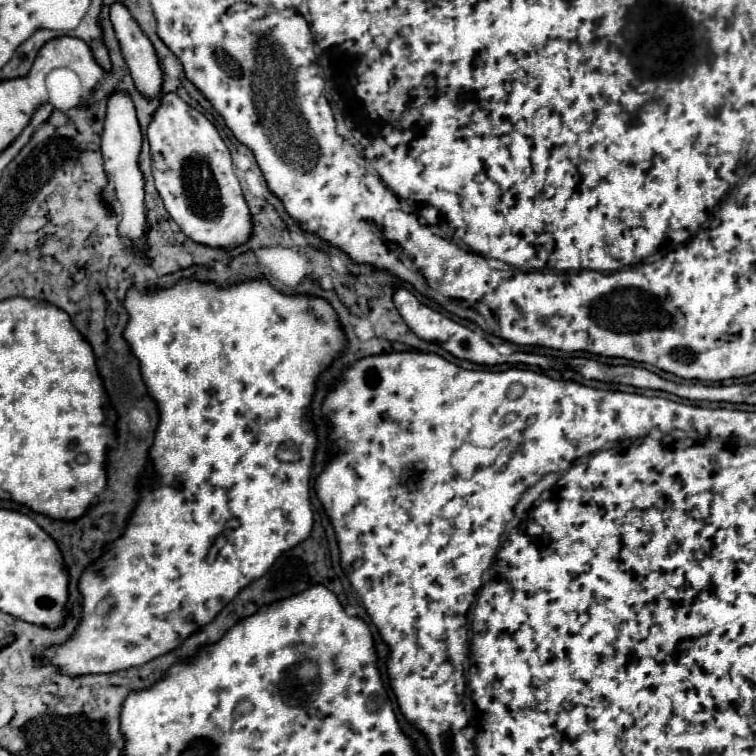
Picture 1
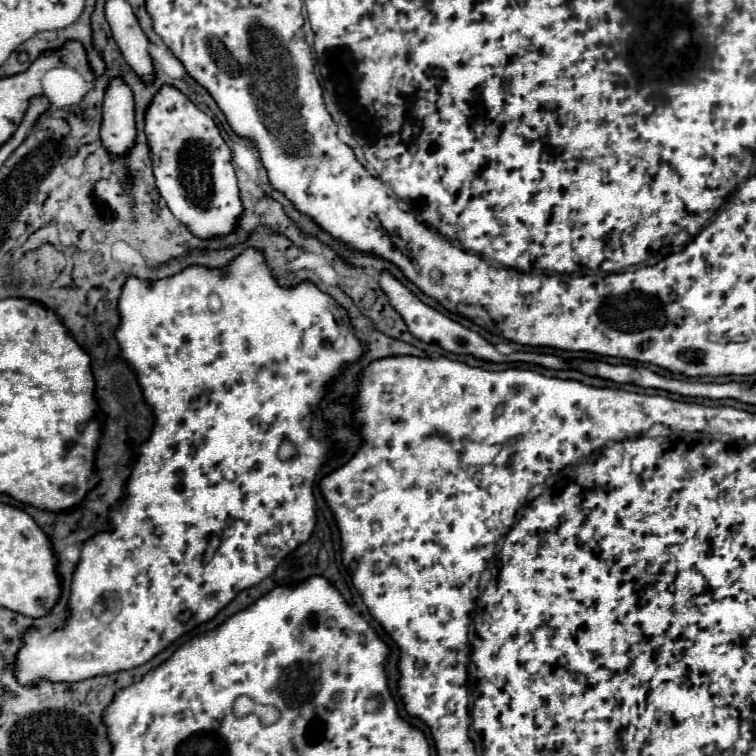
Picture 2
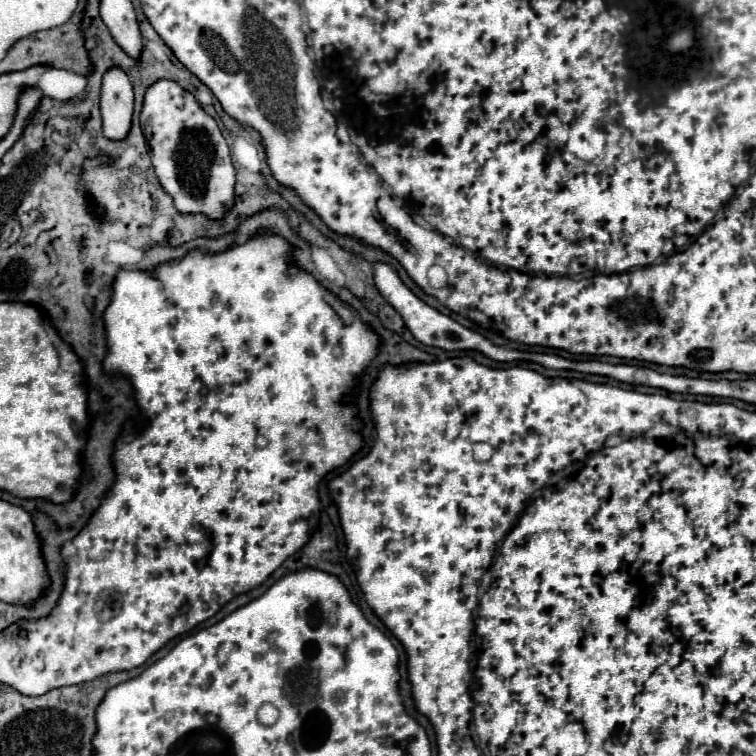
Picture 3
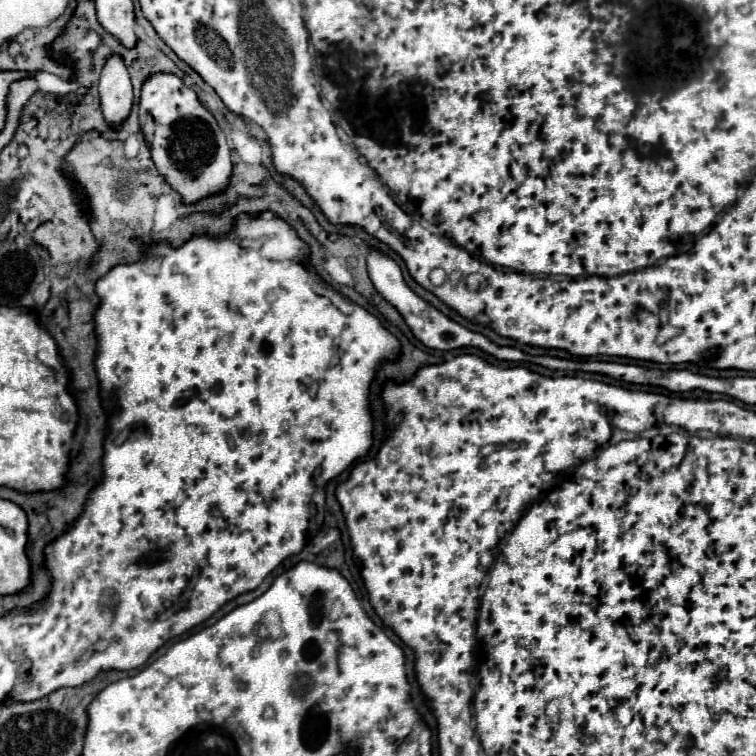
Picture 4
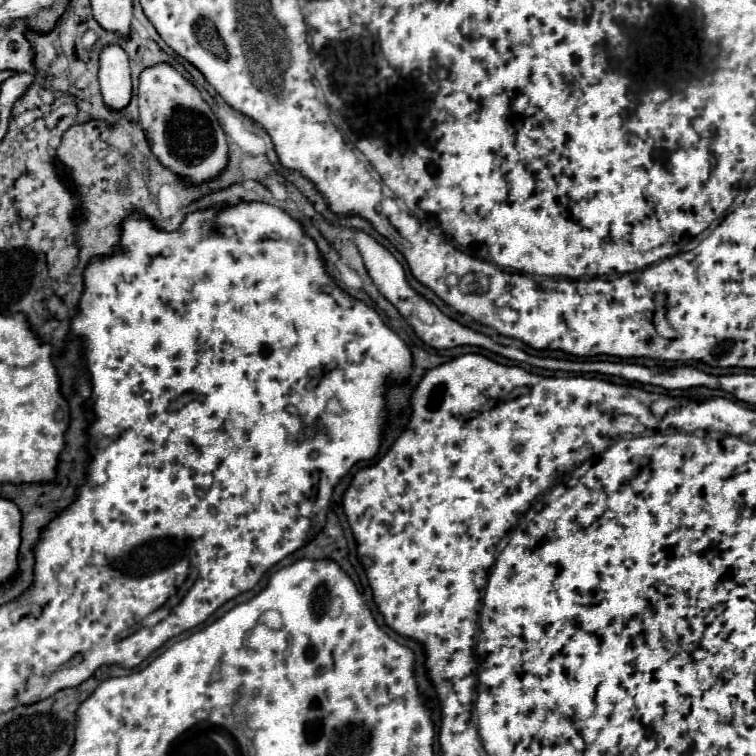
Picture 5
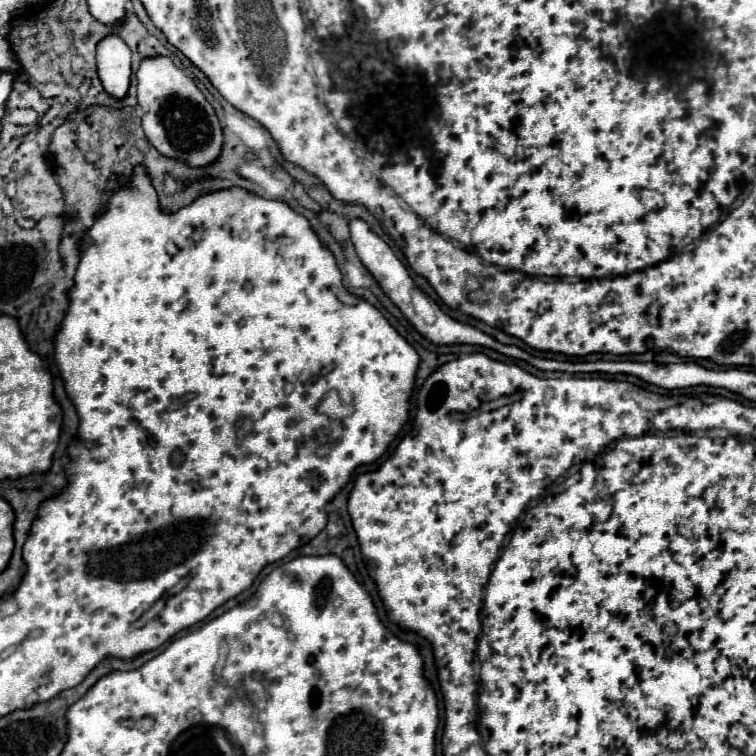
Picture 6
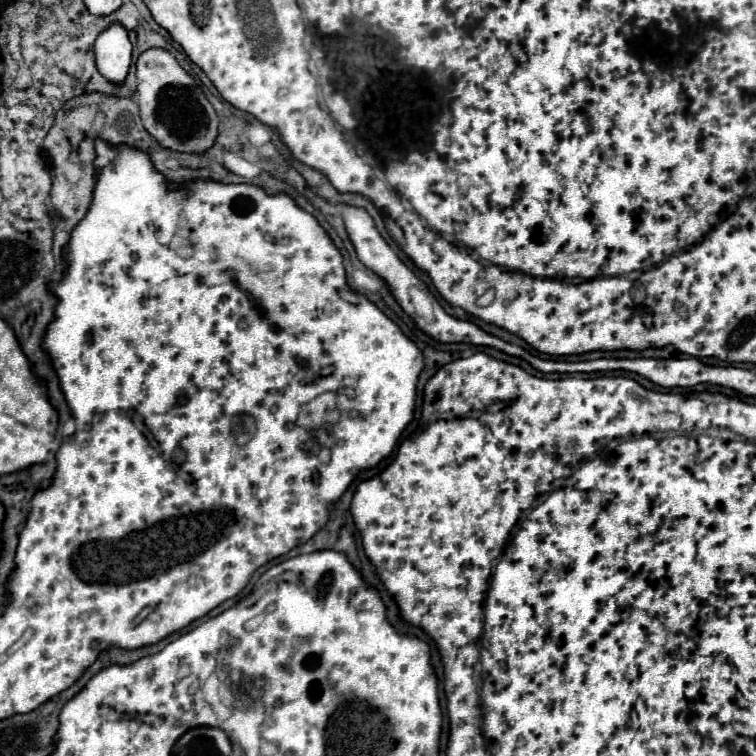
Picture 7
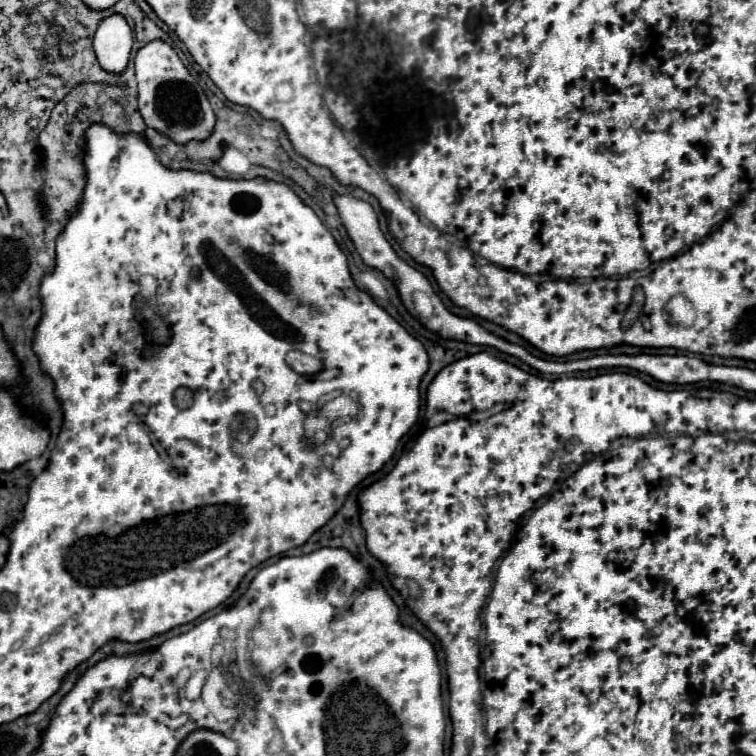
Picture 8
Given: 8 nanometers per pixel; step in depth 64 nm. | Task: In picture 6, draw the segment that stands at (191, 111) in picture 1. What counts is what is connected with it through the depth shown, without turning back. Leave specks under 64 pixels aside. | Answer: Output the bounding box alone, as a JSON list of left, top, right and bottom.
[138,56,222,166]

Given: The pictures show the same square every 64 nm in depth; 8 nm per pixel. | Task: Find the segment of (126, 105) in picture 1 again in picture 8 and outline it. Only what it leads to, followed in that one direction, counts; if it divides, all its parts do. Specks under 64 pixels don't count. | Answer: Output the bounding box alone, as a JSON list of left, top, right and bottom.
[94,14,132,74]

